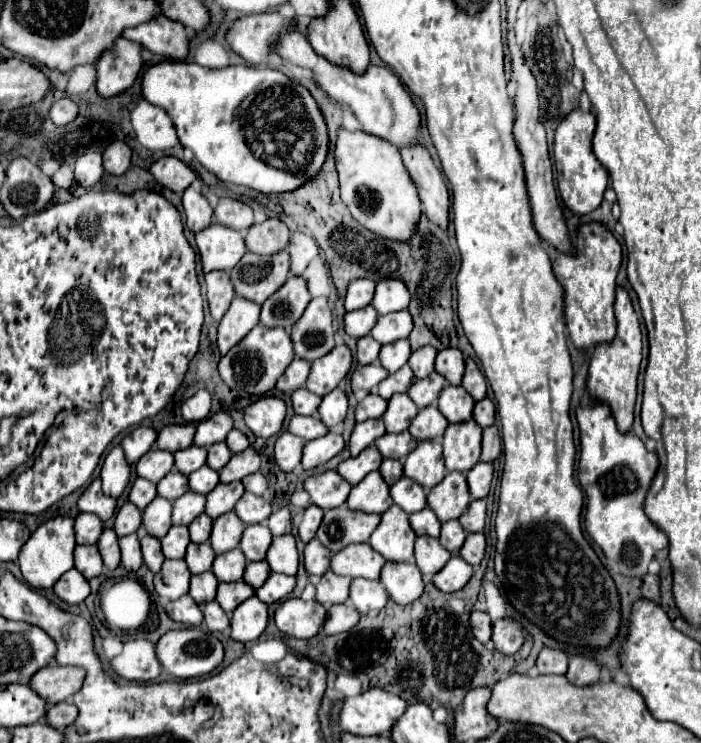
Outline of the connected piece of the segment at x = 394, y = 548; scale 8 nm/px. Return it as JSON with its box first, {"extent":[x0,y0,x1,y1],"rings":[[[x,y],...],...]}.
{"extent":[370,505,416,561],"rings":[[[396,505],[382,513],[382,521],[370,537],[370,545],[386,561],[410,561],[414,555],[414,541],[416,533],[408,523],[408,515]]]}

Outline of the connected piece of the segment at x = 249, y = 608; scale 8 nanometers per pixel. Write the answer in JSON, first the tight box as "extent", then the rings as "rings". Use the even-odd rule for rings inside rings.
{"extent":[232,597,268,641],"rings":[[[258,597],[246,599],[232,613],[232,639],[236,641],[256,641],[268,625],[268,605]]]}

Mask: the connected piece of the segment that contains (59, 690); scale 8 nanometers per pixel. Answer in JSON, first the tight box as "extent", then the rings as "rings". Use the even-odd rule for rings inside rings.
{"extent":[30,665,84,703],"rings":[[[48,665],[38,671],[30,679],[30,687],[48,703],[68,701],[76,691],[80,691],[84,683],[84,669],[82,667],[62,667],[62,665]]]}

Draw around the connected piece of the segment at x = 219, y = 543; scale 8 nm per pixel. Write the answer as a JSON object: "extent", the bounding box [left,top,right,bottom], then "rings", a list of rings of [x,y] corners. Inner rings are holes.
{"extent":[210,511,244,553],"rings":[[[234,511],[220,515],[214,521],[212,527],[212,535],[210,535],[210,543],[212,549],[216,553],[226,553],[230,549],[236,549],[240,539],[242,539],[242,531],[244,531],[244,523],[238,519],[238,515]]]}

